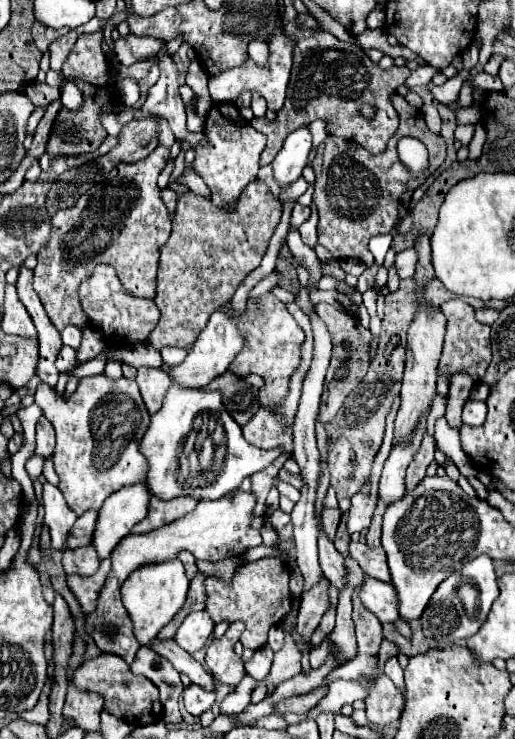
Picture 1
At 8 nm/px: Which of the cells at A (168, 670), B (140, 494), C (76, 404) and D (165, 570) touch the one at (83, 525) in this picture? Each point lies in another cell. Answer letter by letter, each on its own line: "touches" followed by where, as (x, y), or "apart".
A: apart
B: touches (93, 526)
C: touches (87, 510)
D: apart

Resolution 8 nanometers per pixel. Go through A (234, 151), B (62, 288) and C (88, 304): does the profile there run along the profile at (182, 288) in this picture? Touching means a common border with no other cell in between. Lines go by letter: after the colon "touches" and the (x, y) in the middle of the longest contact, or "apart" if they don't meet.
A: touches (236, 199)
B: touches (159, 259)
C: touches (158, 319)

